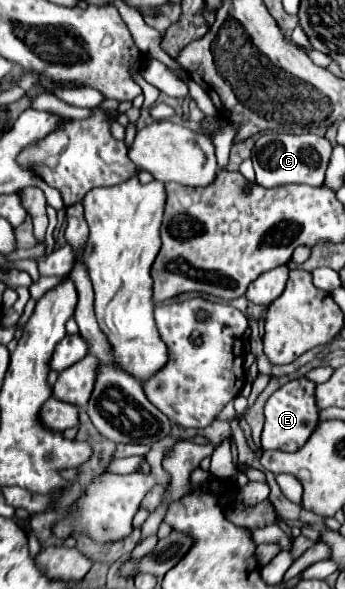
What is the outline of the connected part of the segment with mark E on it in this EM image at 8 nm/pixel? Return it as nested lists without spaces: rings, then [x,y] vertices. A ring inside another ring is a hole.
[[[291,379],[283,389],[277,389],[265,403],[265,427],[261,447],[273,451],[297,451],[305,445],[317,425],[319,409],[315,407],[315,383],[309,379]]]

